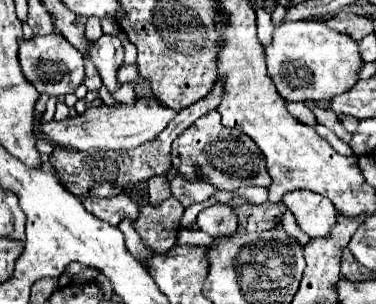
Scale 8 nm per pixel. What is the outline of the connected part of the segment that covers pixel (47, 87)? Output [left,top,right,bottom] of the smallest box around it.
[18,33,84,97]

